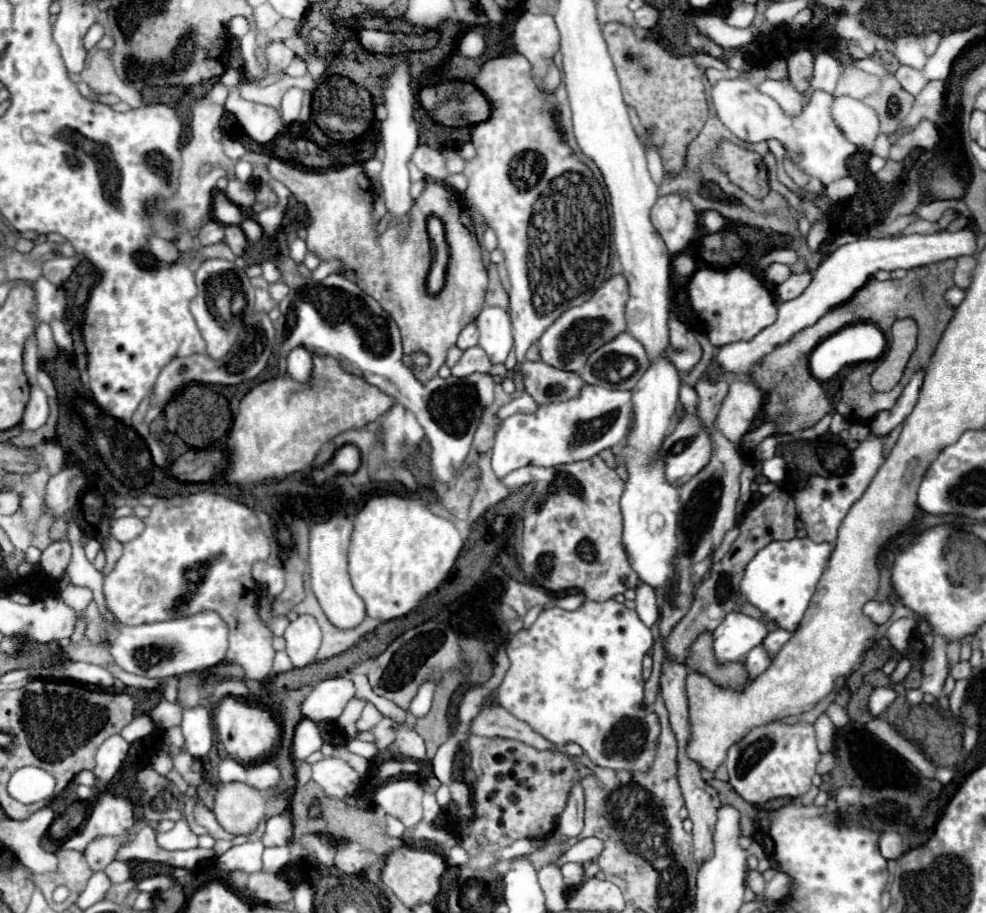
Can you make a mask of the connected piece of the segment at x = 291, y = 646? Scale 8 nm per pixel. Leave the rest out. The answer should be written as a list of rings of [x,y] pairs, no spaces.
[[[299,616],[285,630],[287,654],[295,668],[303,668],[315,662],[315,654],[321,644],[321,630],[313,616]]]

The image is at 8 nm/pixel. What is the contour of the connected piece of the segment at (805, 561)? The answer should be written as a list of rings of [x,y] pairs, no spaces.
[[[793,538],[787,542],[771,542],[765,546],[745,568],[745,576],[741,580],[743,596],[763,612],[763,622],[775,620],[779,628],[793,632],[815,590],[817,582],[827,566],[827,560],[833,552],[833,544],[813,542],[811,538]]]

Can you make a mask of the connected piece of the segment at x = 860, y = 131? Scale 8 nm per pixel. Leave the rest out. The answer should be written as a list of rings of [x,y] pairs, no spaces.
[[[841,96],[833,102],[833,118],[839,130],[853,142],[859,150],[873,150],[873,142],[879,136],[879,116],[873,108],[861,100]]]

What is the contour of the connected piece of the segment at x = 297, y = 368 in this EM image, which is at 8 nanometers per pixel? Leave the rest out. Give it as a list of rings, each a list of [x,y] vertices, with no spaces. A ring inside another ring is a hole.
[[[293,348],[287,356],[287,372],[297,382],[307,382],[311,374],[311,354],[305,348]]]

